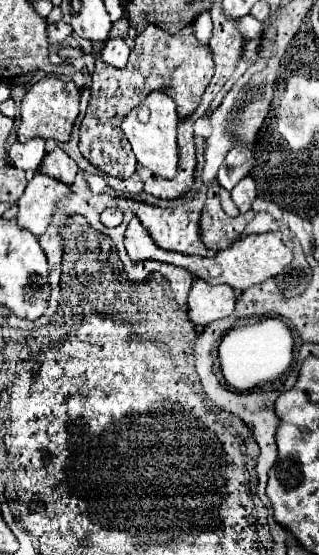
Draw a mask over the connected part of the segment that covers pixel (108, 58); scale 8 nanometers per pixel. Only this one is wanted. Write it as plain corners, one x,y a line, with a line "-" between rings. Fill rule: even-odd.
121,37
109,39
101,51
101,59
113,67
127,65
127,57
129,57
129,47

